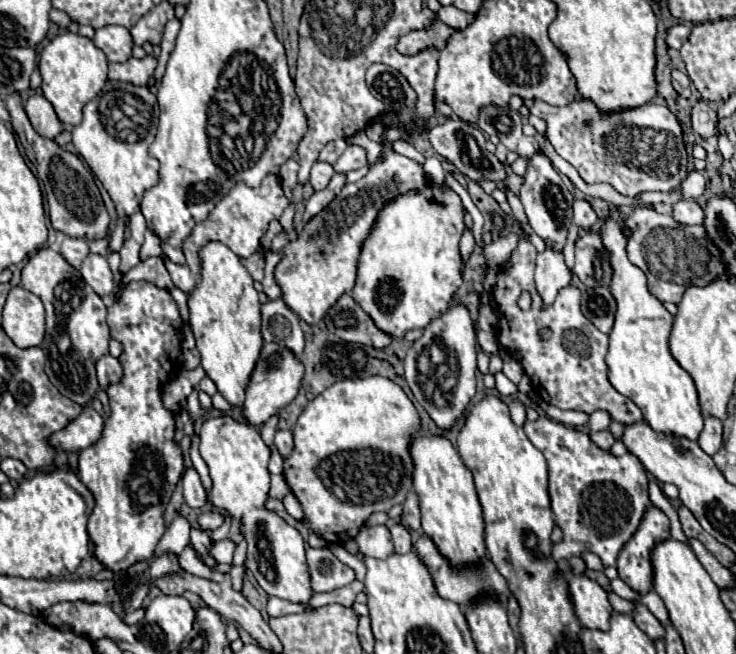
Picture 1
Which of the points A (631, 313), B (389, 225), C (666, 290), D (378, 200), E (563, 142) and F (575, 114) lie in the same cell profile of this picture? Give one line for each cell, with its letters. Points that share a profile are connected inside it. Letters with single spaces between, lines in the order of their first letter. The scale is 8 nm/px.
A
B
C
D
E F

